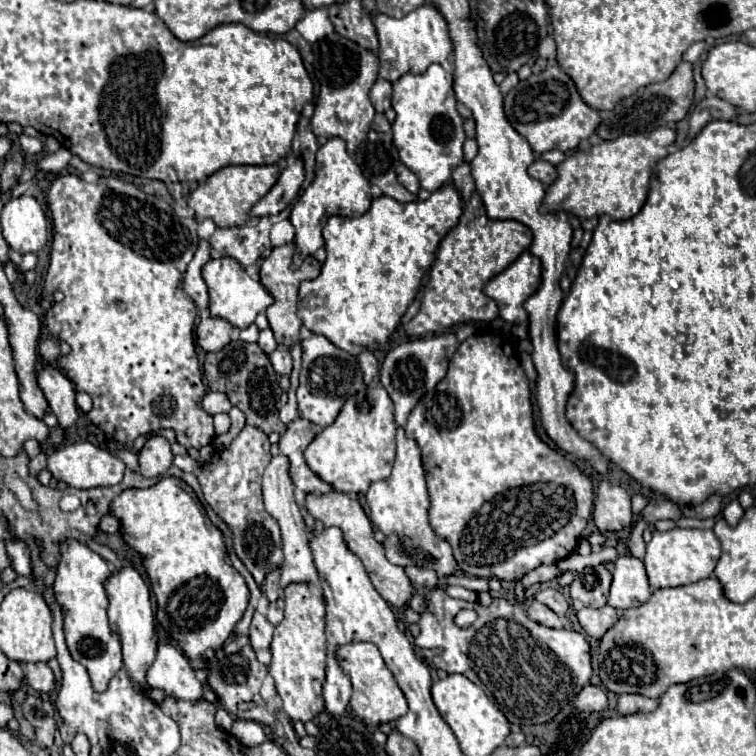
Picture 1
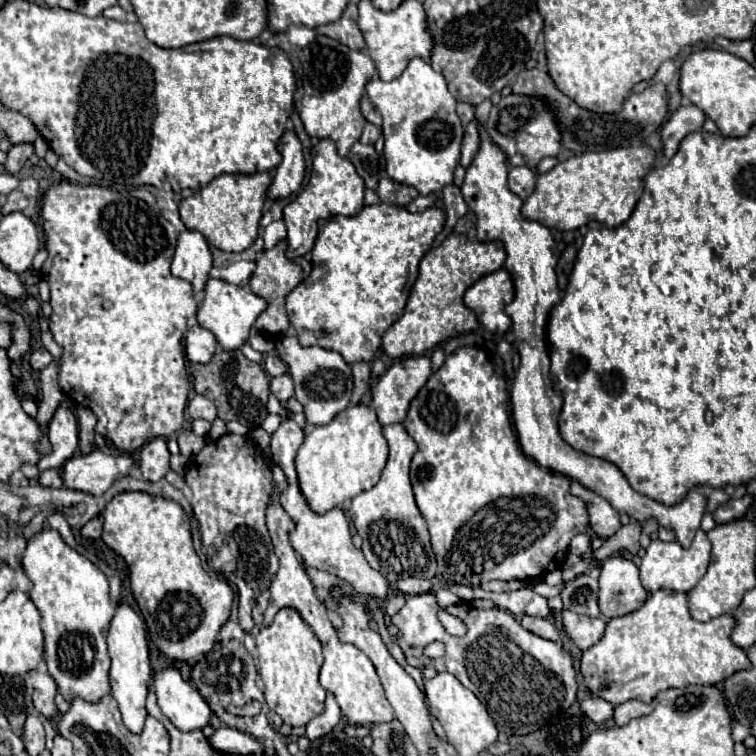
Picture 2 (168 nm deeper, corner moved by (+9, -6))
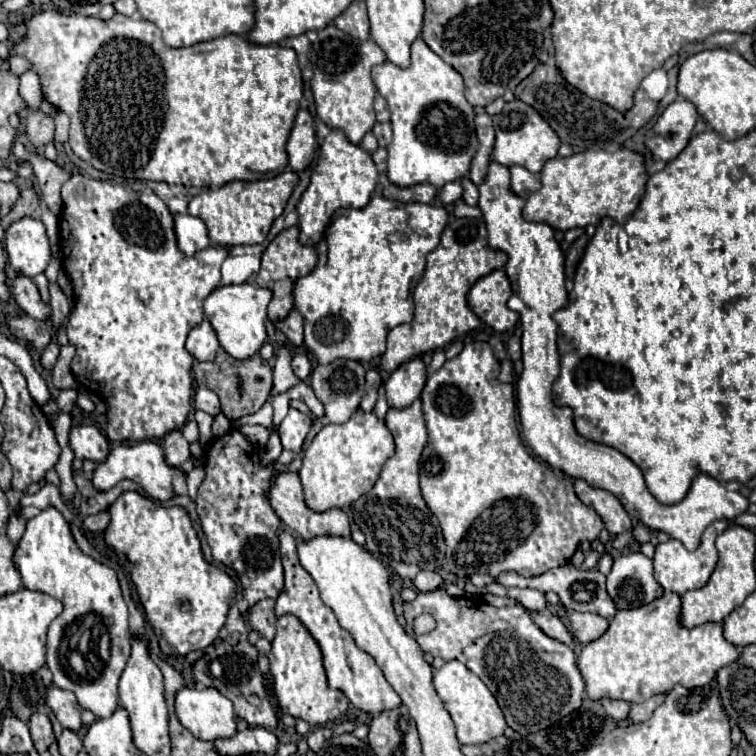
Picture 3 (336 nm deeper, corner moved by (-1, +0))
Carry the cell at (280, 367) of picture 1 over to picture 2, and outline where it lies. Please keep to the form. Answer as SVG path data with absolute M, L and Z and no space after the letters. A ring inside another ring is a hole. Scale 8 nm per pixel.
M285 373L285 375L279 375L279 377L273 377L271 379L271 393L281 401L281 403L287 403L289 399L293 399L293 379Z

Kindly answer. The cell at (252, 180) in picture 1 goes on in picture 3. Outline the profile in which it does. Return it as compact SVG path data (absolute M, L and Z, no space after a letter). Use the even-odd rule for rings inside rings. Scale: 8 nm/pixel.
M283 171L273 179L259 181L229 181L223 187L203 191L189 203L189 215L205 221L211 243L233 247L233 245L255 245L263 243L271 223L287 205L287 199L297 183L297 173Z

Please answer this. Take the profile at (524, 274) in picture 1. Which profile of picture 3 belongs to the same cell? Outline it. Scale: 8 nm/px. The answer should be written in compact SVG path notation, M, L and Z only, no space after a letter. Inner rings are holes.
M493 271L481 277L469 291L467 301L473 313L483 319L495 331L513 329L519 321L519 313L507 307L509 297L513 295L511 281L505 271Z

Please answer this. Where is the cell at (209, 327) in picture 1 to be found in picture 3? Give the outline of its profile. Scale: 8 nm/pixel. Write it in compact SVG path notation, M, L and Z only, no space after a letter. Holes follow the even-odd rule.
M203 319L197 327L191 329L185 349L199 361L213 361L219 349L219 339L215 329L207 319Z

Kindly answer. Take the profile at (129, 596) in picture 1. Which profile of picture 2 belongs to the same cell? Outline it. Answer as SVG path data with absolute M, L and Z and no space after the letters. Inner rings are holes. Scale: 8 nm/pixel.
M119 603L115 617L113 617L113 623L109 627L107 643L109 643L109 655L111 655L111 671L109 671L111 695L119 703L125 727L131 733L139 735L143 731L143 725L147 719L145 699L147 699L147 685L149 685L153 669L151 669L151 661L149 661L143 619L127 603Z

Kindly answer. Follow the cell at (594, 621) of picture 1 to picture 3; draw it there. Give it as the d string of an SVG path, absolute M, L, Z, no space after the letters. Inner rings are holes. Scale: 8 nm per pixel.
M573 611L569 615L569 619L571 619L573 637L581 645L587 645L587 643L599 639L607 631L607 627L609 627L609 619L599 617L595 613L577 613L577 611Z

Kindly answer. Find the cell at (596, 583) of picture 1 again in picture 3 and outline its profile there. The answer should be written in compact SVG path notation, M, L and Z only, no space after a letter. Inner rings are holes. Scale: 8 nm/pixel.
M571 563L559 567L559 569L551 569L539 577L521 577L517 573L501 573L497 577L497 583L505 585L505 587L533 587L533 589L539 589L539 591L555 591L563 603L565 609L571 609L571 611L589 611L589 613L597 613L597 615L603 615L607 619L611 619L617 609L615 609L615 603L611 601L611 597L607 595L607 589L605 589L605 575L599 571L599 569L589 569L589 571L581 571L581 569L575 569Z

